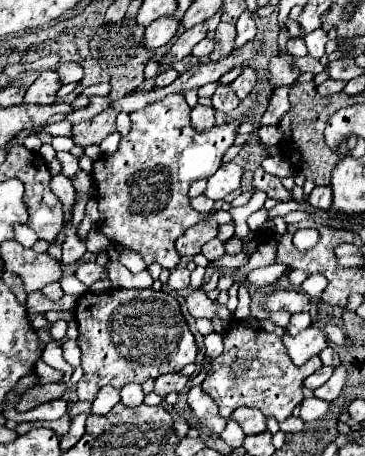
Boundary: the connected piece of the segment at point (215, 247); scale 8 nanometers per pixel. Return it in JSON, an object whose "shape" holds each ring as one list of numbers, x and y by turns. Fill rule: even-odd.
{"shape":[[211,239,209,243,203,245,203,251,201,251,209,261,215,261,219,257,225,255,225,249,223,249,223,243,219,239]]}

